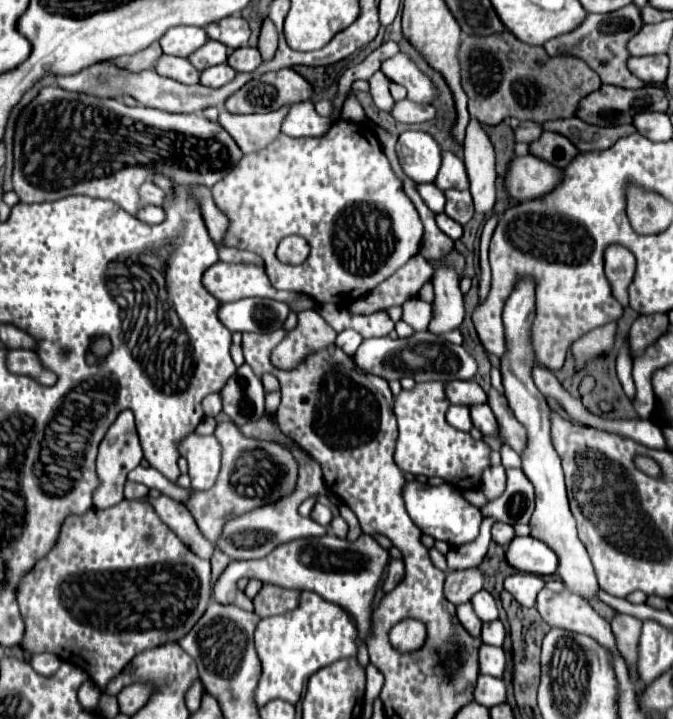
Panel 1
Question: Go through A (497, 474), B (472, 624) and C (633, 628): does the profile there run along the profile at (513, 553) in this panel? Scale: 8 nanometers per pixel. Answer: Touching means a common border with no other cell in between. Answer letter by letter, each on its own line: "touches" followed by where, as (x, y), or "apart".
A: apart
B: apart
C: apart

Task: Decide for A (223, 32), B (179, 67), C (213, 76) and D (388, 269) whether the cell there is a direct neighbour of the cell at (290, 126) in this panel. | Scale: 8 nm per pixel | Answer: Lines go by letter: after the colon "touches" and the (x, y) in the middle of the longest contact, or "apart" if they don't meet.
A: apart
B: apart
C: apart
D: touches (307, 137)

